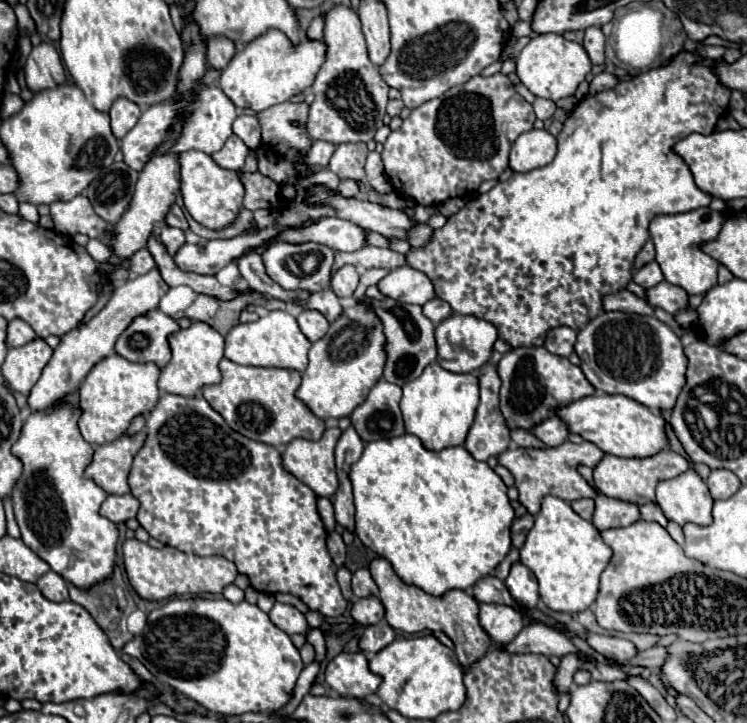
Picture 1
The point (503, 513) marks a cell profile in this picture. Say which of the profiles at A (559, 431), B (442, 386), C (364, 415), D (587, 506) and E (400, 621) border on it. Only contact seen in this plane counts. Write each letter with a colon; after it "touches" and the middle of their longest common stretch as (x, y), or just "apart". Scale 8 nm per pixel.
A: apart
B: touches (432, 449)
C: touches (385, 439)
D: apart
E: touches (417, 585)

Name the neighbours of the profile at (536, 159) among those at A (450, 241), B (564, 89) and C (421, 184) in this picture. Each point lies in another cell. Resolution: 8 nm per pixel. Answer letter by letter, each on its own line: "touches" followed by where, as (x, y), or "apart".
A: touches (543, 165)
B: apart
C: touches (514, 141)

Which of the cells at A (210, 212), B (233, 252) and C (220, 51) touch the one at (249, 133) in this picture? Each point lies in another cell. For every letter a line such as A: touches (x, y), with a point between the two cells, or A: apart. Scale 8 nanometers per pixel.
A: apart
B: apart
C: apart

